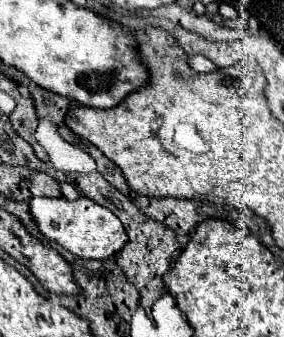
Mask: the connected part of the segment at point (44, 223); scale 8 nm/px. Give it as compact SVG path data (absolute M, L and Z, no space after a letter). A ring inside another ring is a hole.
M79 196L77 200L67 200L67 198L33 198L31 202L31 214L37 220L39 230L61 244L65 250L79 258L87 260L105 260L113 254L117 254L127 242L127 232L121 224L121 220L107 208L95 204L93 200Z

